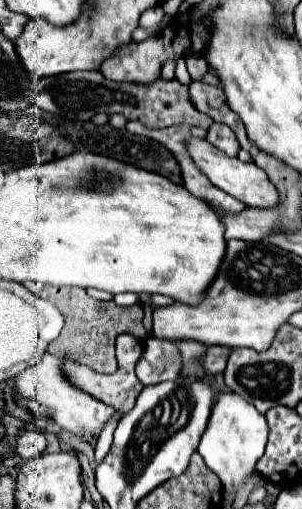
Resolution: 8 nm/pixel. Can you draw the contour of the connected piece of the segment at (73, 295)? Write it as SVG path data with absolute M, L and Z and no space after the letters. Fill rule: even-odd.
M47 285L39 295L57 305L57 309L65 317L65 327L61 335L49 345L49 353L57 357L71 355L75 361L93 367L99 373L115 373L117 357L115 357L115 337L121 333L131 335L147 335L143 327L143 307L139 303L131 307L119 307L115 301L97 301L85 293L81 287L51 287Z

